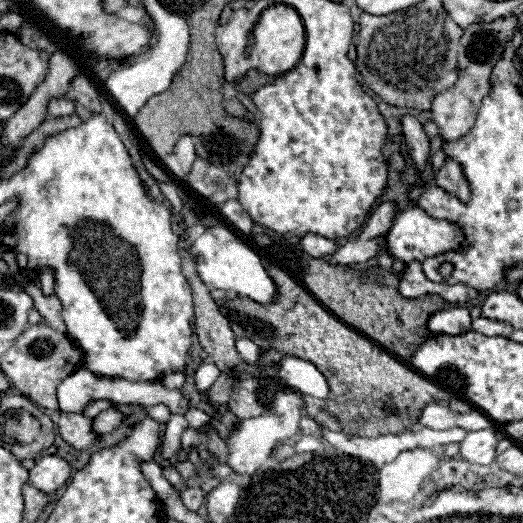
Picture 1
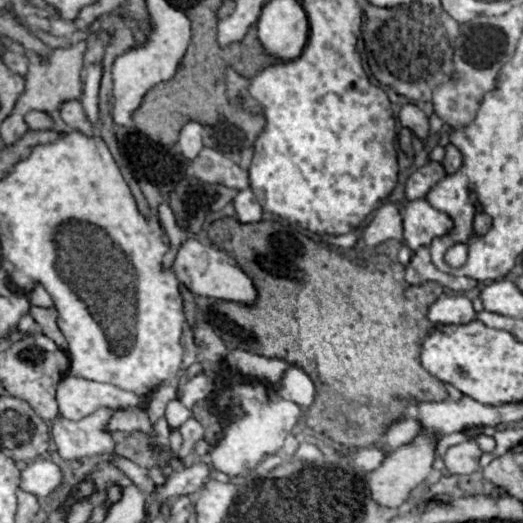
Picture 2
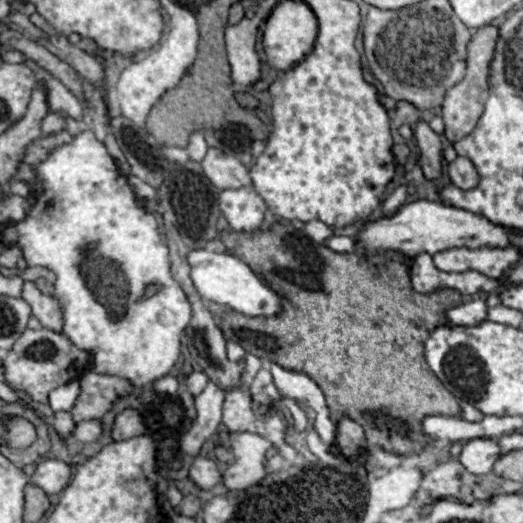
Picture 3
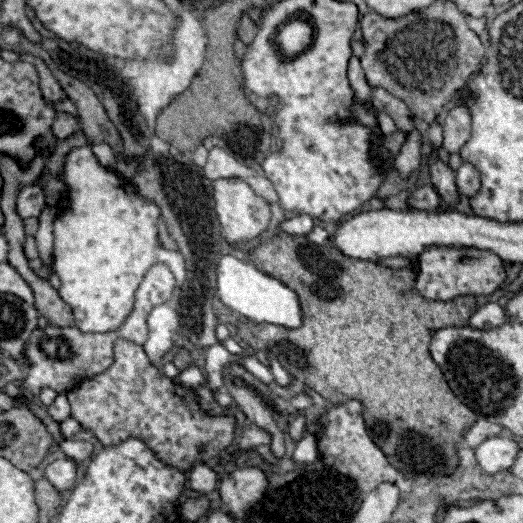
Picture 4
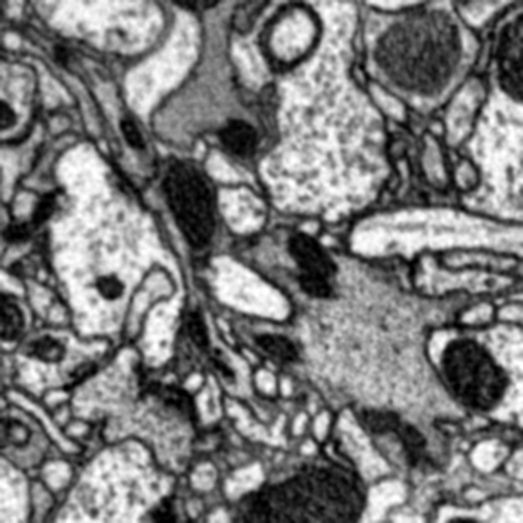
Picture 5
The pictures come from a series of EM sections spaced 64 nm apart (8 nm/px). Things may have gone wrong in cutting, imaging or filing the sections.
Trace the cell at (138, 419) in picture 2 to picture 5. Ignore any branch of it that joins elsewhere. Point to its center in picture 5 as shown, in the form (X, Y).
(77, 429)

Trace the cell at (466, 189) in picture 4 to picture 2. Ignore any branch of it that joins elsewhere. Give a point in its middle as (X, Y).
(453, 160)

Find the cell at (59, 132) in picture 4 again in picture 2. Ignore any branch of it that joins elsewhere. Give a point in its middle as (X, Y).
(37, 121)

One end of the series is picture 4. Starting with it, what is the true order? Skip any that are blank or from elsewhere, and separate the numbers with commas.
4, 5, 3, 1, 2

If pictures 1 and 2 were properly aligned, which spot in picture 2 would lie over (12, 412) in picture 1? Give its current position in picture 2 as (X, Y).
(8, 416)

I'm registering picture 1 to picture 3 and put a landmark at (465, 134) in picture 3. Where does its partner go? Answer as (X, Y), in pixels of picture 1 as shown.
(459, 140)

